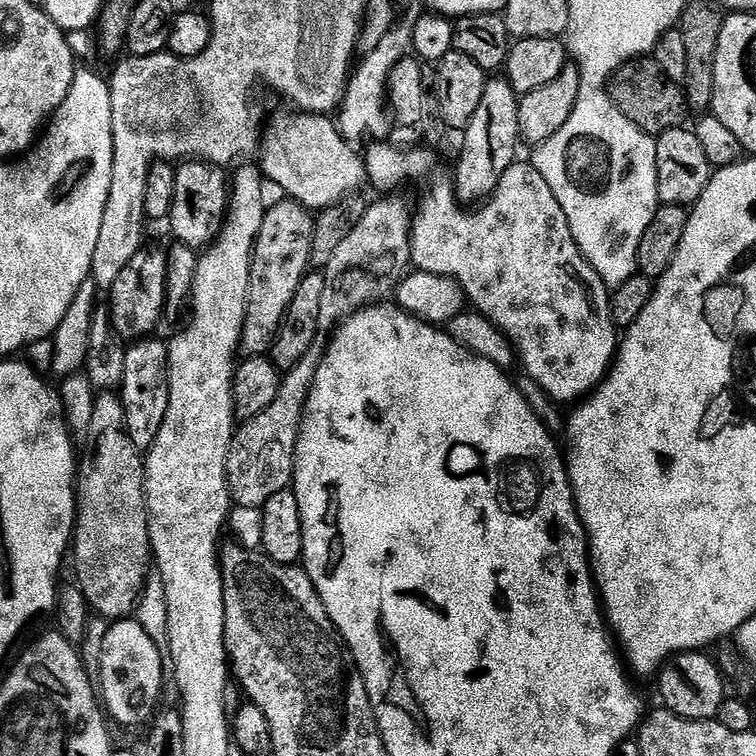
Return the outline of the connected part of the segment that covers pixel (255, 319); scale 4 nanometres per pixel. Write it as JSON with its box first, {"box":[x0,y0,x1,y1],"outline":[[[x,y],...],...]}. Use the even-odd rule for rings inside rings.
{"box":[240,198,316,356],"outline":[[[284,198],[284,201],[281,204],[276,204],[267,209],[264,213],[264,224],[260,228],[260,233],[256,235],[256,246],[252,250],[252,285],[248,291],[248,313],[244,319],[244,333],[240,336],[240,347],[243,349],[248,356],[259,356],[261,354],[267,353],[273,345],[273,341],[277,337],[277,332],[280,331],[281,324],[284,321],[284,317],[287,314],[287,310],[291,305],[291,300],[294,298],[295,294],[298,292],[299,284],[302,282],[305,275],[310,272],[311,265],[311,248],[312,248],[312,239],[315,234],[315,224],[316,216],[313,215],[309,209],[299,205],[295,200],[291,198]]]}

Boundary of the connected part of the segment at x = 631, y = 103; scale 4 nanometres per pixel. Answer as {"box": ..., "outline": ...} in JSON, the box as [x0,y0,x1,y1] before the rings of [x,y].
{"box":[608,49,690,136],"outline":[[[641,49],[613,69],[608,83],[610,94],[621,110],[651,136],[681,127],[687,121],[687,114],[690,114],[688,97],[680,81],[686,71],[680,66],[659,66],[659,58],[660,54],[655,54],[654,49]]]}

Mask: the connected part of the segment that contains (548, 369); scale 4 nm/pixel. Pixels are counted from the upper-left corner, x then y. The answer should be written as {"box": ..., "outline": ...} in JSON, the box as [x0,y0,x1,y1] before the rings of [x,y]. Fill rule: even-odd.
{"box":[412,162,618,403],"outline":[[[521,162],[512,163],[511,166],[502,174],[501,182],[497,185],[494,192],[487,197],[488,204],[481,206],[477,212],[467,212],[462,205],[456,201],[457,189],[454,187],[453,181],[440,180],[428,192],[428,197],[420,204],[420,212],[418,211],[412,218],[412,261],[419,271],[434,272],[439,276],[450,276],[459,281],[460,288],[463,289],[467,303],[471,305],[475,311],[483,313],[484,316],[489,316],[504,332],[507,332],[509,337],[514,341],[515,347],[520,348],[525,353],[522,360],[525,366],[527,375],[536,383],[538,383],[550,398],[557,403],[579,401],[581,398],[587,397],[593,390],[599,388],[604,381],[604,377],[608,375],[609,371],[604,364],[611,369],[612,361],[604,360],[604,354],[616,359],[618,351],[618,329],[612,320],[612,297],[610,295],[610,288],[607,288],[605,277],[598,274],[598,270],[594,270],[594,266],[582,254],[582,250],[576,244],[574,234],[570,230],[570,222],[566,218],[566,214],[562,210],[560,200],[554,194],[554,190],[550,186],[550,182],[546,182],[546,178],[542,178],[540,171],[536,169],[535,163],[528,162],[528,164],[521,164]],[[555,340],[565,340],[568,344],[585,344],[588,350],[585,352],[544,352],[544,347],[547,344],[552,344]],[[591,350],[602,350],[600,356],[593,354]]]}

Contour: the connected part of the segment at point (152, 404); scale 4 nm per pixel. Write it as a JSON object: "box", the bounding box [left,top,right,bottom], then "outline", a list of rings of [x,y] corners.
{"box":[120,338,169,452],"outline":[[[144,338],[127,347],[126,371],[120,387],[120,397],[126,410],[128,435],[142,452],[151,447],[169,406],[169,356],[168,344]]]}

